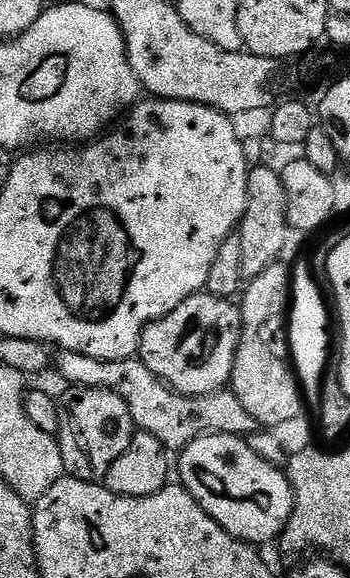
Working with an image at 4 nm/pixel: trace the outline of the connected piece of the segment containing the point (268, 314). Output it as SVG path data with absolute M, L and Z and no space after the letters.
M283 262L269 265L257 278L246 281L239 313L243 329L231 371L230 391L261 426L274 426L300 415L305 408L299 377L293 367L289 343L289 309L293 272Z

